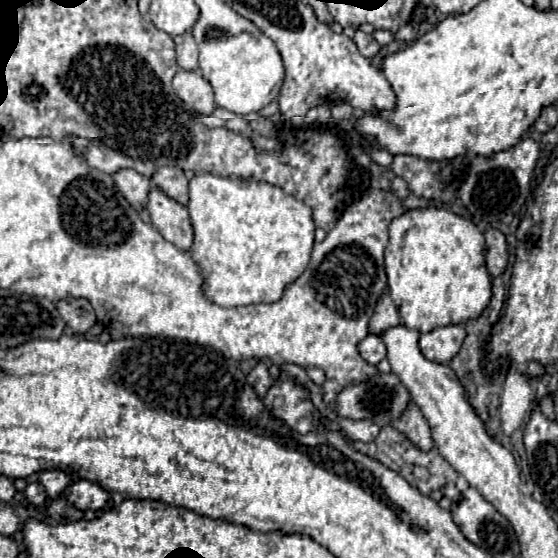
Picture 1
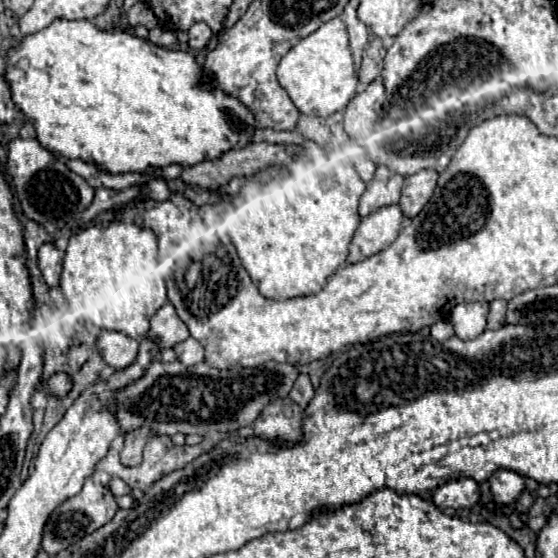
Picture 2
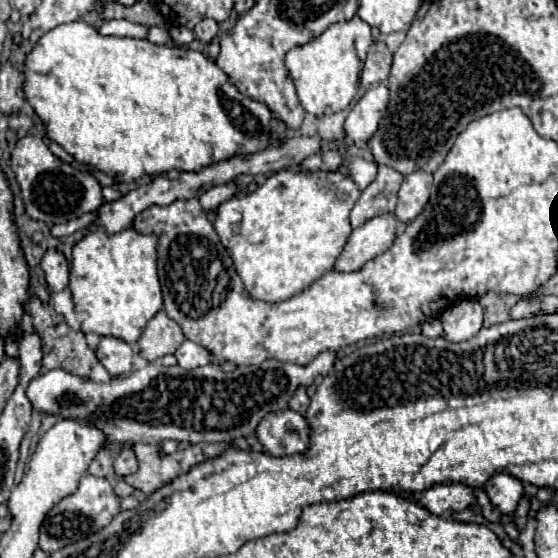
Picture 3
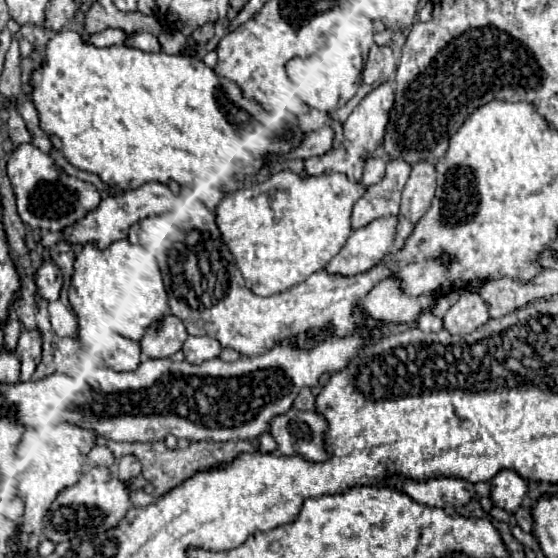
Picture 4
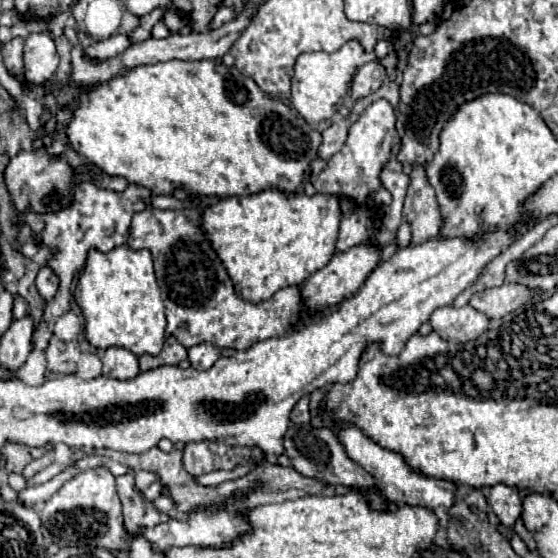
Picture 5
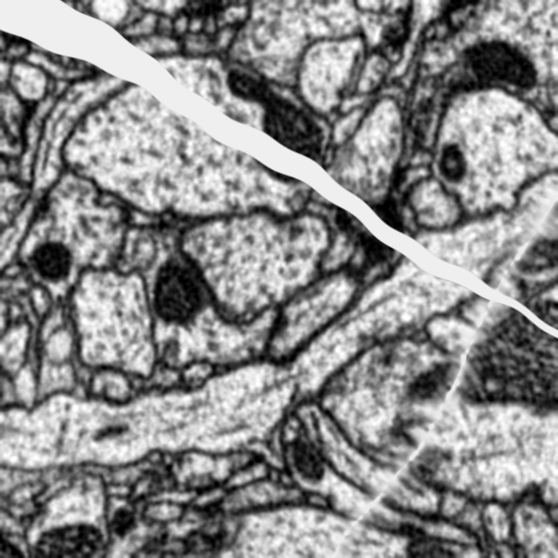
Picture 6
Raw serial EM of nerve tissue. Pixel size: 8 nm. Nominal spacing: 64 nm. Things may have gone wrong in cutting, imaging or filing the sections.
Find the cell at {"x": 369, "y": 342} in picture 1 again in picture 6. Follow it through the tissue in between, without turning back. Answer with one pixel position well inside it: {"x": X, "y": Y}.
{"x": 194, "y": 376}

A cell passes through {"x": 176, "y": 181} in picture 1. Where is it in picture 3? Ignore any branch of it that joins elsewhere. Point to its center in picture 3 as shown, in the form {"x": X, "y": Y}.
{"x": 380, "y": 198}

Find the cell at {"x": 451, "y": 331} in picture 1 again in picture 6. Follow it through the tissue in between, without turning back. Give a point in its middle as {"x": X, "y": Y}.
{"x": 110, "y": 383}

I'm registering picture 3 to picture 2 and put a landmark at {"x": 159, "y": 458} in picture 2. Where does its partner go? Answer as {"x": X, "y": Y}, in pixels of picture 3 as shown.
{"x": 154, "y": 460}

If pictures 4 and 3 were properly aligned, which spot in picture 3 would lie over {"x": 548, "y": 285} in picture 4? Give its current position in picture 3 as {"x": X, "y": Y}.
{"x": 544, "y": 291}

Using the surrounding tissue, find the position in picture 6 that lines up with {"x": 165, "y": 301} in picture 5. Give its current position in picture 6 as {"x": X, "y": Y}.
{"x": 154, "y": 319}

